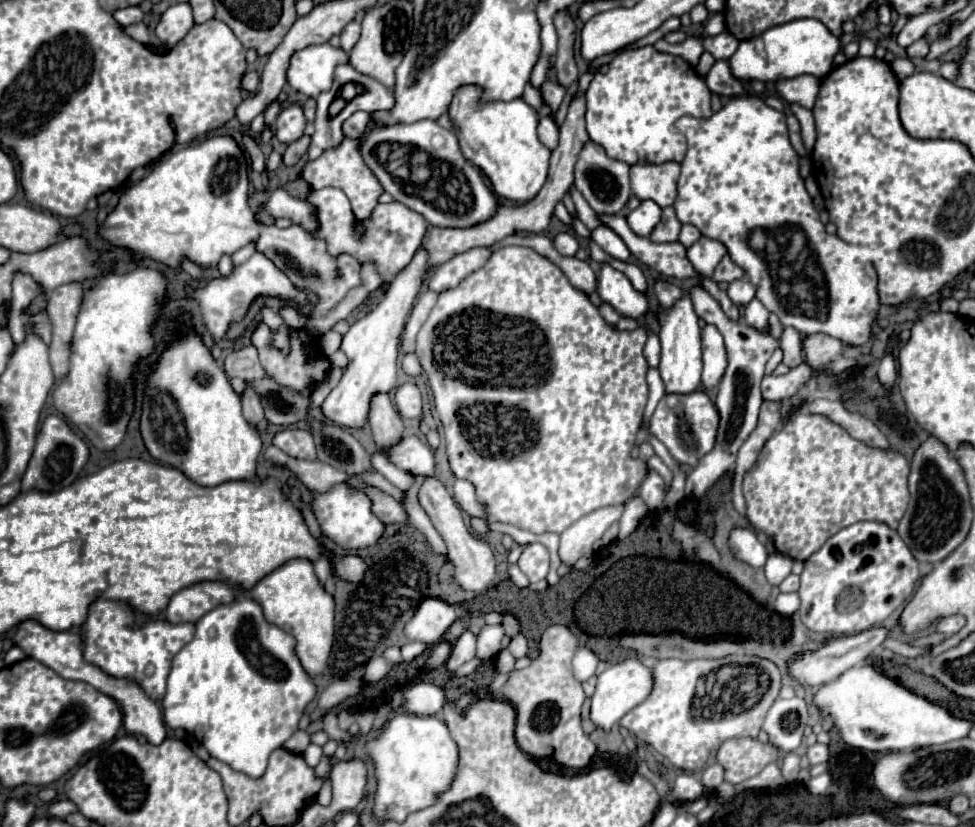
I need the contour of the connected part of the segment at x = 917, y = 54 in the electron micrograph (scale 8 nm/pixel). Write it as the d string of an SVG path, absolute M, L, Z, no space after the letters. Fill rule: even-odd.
M920 38L912 46L908 46L910 58L924 58L928 52L930 52L930 40L928 38Z

